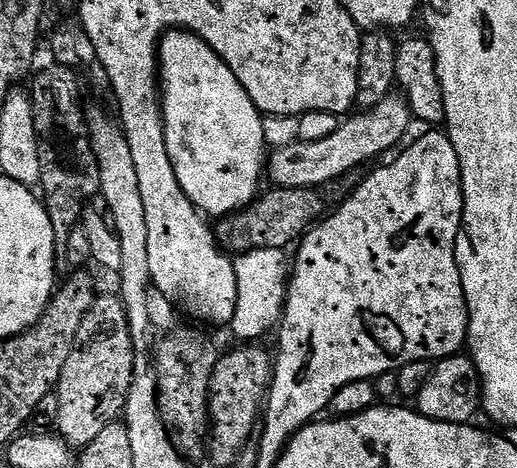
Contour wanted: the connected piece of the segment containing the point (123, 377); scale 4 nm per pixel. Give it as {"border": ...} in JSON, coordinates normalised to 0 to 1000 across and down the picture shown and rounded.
{"border":[[[195,628],[174,652],[166,677],[159,677],[135,763],[128,763],[128,780],[108,818],[112,891],[106,919],[114,936],[133,951],[149,947],[149,957],[159,959],[174,951],[197,917],[226,902],[240,874],[240,855],[248,850],[257,799],[259,726],[248,701],[248,662],[222,628]]]}

